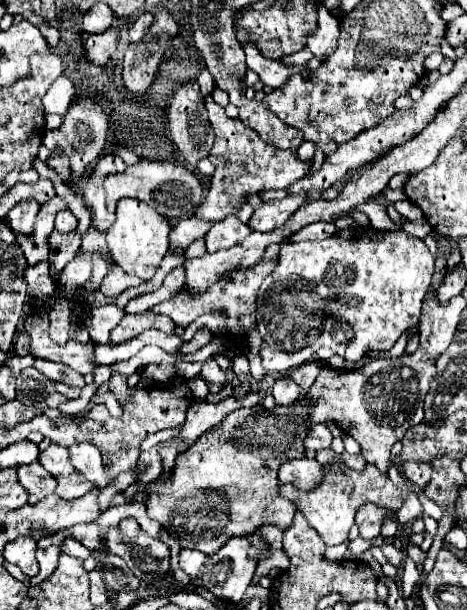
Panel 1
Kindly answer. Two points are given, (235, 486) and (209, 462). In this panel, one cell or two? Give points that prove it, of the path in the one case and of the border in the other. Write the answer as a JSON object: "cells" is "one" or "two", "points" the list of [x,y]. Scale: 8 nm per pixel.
{"cells":"one","points":[[224,472]]}

